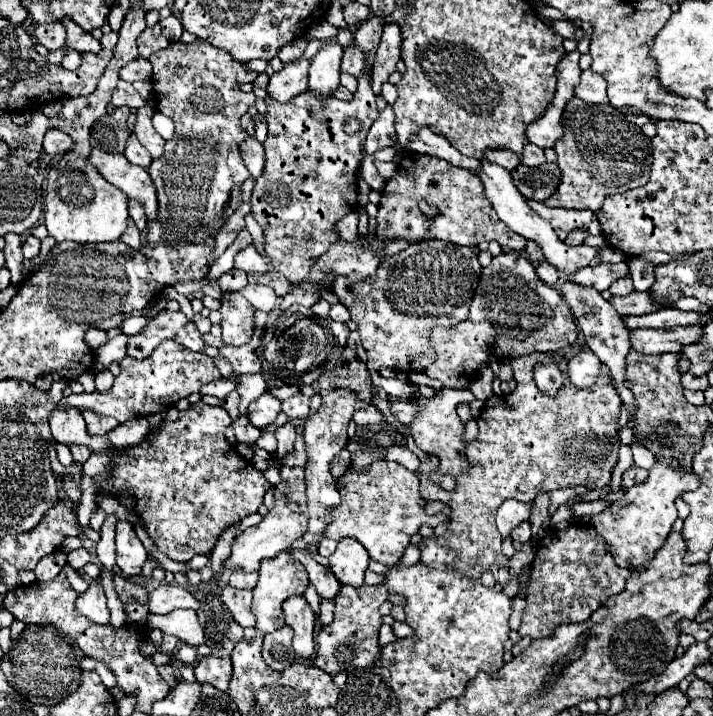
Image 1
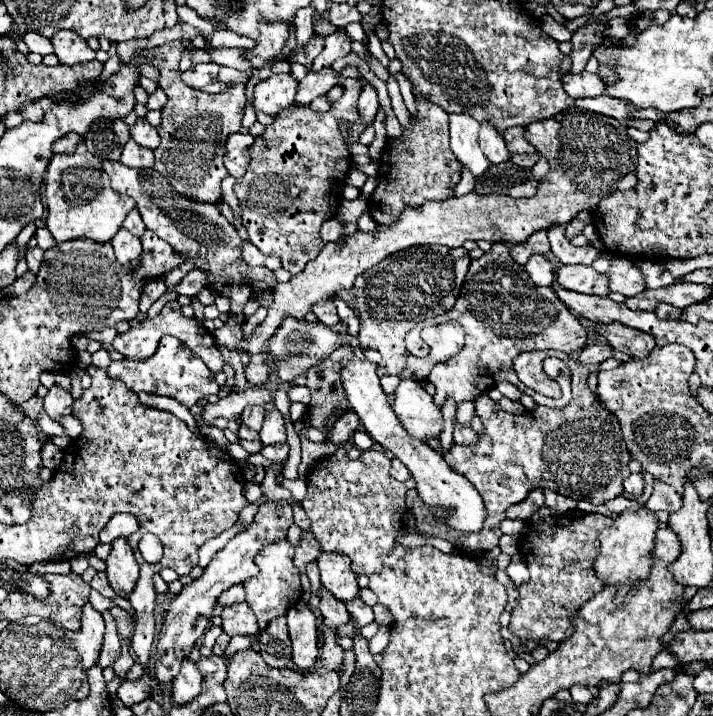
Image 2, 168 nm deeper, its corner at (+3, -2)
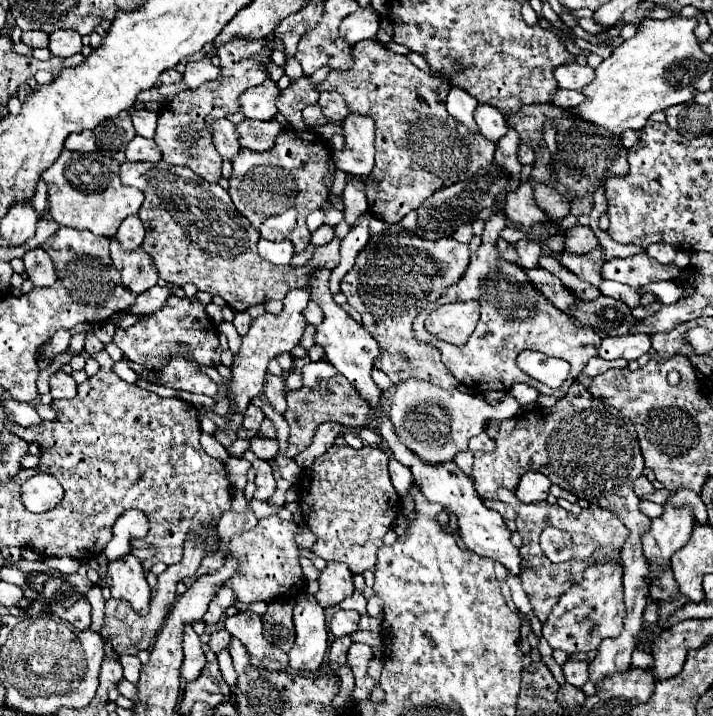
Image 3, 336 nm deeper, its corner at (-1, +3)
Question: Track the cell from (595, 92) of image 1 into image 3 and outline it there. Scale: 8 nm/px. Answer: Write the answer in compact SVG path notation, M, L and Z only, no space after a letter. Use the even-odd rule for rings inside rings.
M570 63L566 67L558 67L556 71L556 81L562 89L576 89L576 91L582 91L588 83L594 81L596 73L592 67L588 65L578 65L578 63Z

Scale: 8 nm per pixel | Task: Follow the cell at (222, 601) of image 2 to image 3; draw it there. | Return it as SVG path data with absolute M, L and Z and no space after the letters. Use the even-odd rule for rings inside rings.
M222 587L218 593L216 593L216 597L212 599L212 603L210 603L210 607L208 607L208 611L204 613L204 623L208 623L208 625L214 625L214 623L218 623L220 621L220 617L224 615L224 611L232 605L236 601L236 595L234 595L234 591L230 589L230 587Z

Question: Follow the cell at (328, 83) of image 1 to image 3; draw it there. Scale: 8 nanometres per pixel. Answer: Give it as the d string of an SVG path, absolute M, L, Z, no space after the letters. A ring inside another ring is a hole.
M358 7L356 13L348 15L340 23L340 37L348 45L356 45L358 41L372 39L372 37L376 37L376 31L378 31L378 13L372 7L368 7L368 9Z

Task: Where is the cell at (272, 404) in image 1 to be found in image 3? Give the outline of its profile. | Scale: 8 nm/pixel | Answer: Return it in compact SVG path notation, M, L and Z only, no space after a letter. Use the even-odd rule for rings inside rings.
M250 405L246 411L244 411L244 421L242 421L242 425L246 427L246 429L250 429L250 431L258 431L258 427L260 427L260 423L264 421L266 417L264 417L264 411L260 409L260 407L256 407L256 405Z

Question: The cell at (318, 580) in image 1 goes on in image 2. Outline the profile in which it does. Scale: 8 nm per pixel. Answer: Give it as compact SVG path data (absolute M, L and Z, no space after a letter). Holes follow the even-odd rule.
M322 588L322 602L320 602L320 612L324 616L324 624L326 628L330 628L332 632L336 632L340 626L350 622L350 614L346 610L346 604L336 600L334 596L330 596L328 592L324 592Z

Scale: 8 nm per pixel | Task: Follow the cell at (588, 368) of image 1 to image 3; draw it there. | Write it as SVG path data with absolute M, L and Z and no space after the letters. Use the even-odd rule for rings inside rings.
M644 333L624 335L624 337L604 337L598 345L598 357L602 359L638 359L640 355L648 353L652 347L650 337Z

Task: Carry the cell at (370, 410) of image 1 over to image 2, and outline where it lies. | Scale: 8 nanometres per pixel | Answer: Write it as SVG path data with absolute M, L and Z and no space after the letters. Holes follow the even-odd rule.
M348 412L348 414L342 416L340 420L336 420L334 426L330 428L330 432L328 432L330 442L336 444L336 446L342 446L344 442L348 442L348 440L352 438L352 434L354 434L356 428L358 428L358 424L360 424L358 416L356 416L354 412Z

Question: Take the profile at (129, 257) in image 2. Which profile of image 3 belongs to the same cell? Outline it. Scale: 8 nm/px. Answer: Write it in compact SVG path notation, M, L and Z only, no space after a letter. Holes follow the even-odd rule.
M116 237L110 239L110 255L116 269L122 273L122 283L136 293L144 293L158 281L158 271L152 257L144 249L124 251Z

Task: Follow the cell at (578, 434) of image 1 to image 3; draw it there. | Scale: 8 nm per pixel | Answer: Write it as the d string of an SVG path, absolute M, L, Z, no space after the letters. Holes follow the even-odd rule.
M576 381L568 395L548 409L528 409L512 419L500 423L500 431L494 437L496 449L492 453L474 453L474 487L482 499L496 501L496 491L506 487L516 491L520 479L528 471L544 473L554 485L576 493L602 509L616 513L624 525L630 529L620 557L624 561L624 603L626 619L624 629L618 637L608 637L596 649L594 661L590 661L590 681L596 687L604 685L604 679L614 673L624 673L630 669L630 657L636 649L636 631L640 631L644 619L644 609L648 605L648 589L644 587L644 575L648 575L648 565L642 557L642 535L648 533L650 517L646 517L632 489L632 481L642 475L644 459L638 447L638 437L634 425L624 415L610 415L608 407L592 397L584 383Z

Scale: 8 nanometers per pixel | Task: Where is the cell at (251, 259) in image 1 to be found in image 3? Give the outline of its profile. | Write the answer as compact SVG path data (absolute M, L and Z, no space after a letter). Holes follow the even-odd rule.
M260 239L258 241L258 255L274 265L288 265L292 255L294 255L294 247L292 243L288 241L278 241L278 243L272 243L272 241L266 241L266 239Z

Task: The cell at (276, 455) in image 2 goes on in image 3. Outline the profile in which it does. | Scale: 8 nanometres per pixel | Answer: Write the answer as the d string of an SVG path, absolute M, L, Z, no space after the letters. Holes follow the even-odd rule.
M252 437L250 439L250 449L256 457L272 461L278 453L278 441L276 439L264 439L264 437Z

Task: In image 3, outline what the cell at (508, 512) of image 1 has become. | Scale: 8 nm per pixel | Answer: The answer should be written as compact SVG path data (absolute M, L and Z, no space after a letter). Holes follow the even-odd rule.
M524 473L524 479L520 479L520 485L516 489L516 497L522 503L536 503L536 501L544 501L548 497L550 491L550 481L546 475L540 473Z

